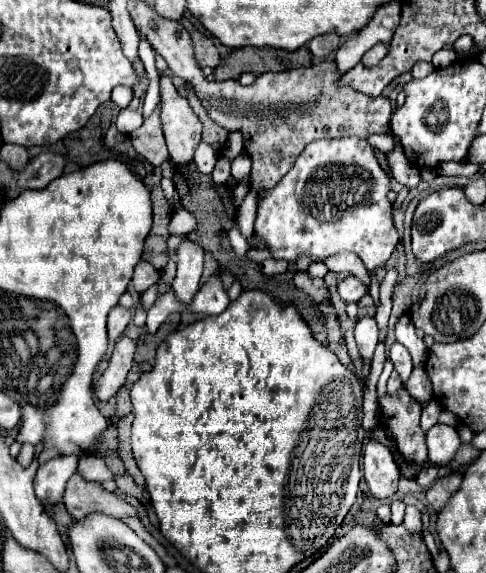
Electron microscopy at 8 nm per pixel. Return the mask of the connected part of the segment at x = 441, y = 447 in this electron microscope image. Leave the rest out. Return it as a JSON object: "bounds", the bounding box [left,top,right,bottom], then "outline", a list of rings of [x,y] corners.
{"bounds":[426,424,460,466],"outline":[[[436,424],[432,430],[426,432],[426,444],[428,444],[428,458],[436,466],[446,466],[452,462],[454,454],[460,448],[458,432],[452,426]]]}

